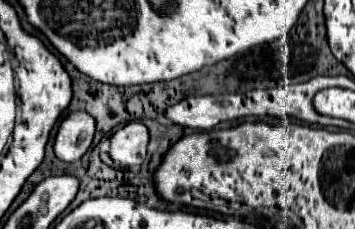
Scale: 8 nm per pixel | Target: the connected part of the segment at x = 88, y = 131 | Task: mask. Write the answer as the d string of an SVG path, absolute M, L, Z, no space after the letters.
M69 112L57 130L55 136L55 156L63 162L79 160L91 146L95 134L95 120L87 112Z

